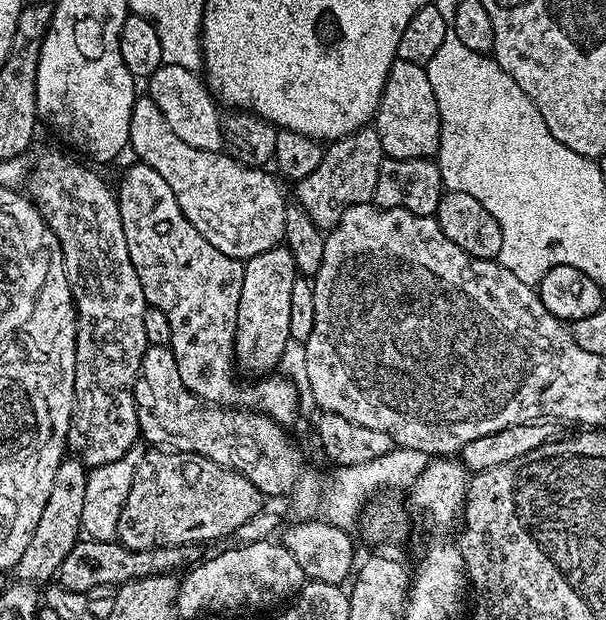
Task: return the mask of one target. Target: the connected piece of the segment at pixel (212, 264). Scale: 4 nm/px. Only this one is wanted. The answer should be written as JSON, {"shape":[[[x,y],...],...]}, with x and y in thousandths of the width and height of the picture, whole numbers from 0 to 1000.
{"shape":[[[231,260],[208,279],[191,306],[196,350],[203,356],[203,382],[210,382],[210,408],[216,415],[216,427],[223,427],[223,440],[229,447],[229,460],[236,460],[241,490],[261,495],[276,508],[281,519],[281,550],[285,563],[285,585],[295,589],[295,608],[302,608],[302,621],[315,627],[340,650],[363,648],[365,637],[353,631],[366,621],[376,592],[383,590],[383,565],[391,542],[391,506],[394,505],[394,473],[401,473],[403,423],[375,415],[375,408],[361,408],[315,356],[295,337],[295,324],[289,324],[289,311],[249,266]]]}

